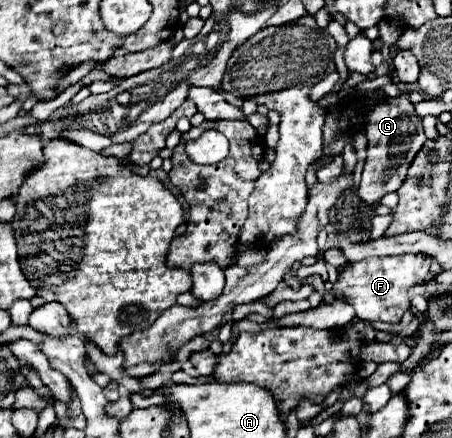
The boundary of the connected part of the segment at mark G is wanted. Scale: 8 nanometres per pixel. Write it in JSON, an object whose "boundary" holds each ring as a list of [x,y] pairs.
{"boundary":[[[403,92],[399,98],[393,98],[389,104],[377,104],[369,110],[367,122],[365,122],[365,134],[369,140],[367,148],[367,162],[363,168],[363,178],[357,188],[359,198],[363,200],[365,208],[379,204],[379,200],[401,188],[403,180],[407,178],[407,170],[417,156],[417,152],[425,144],[425,132],[421,118],[415,114],[413,104],[407,100],[409,92]]]}

